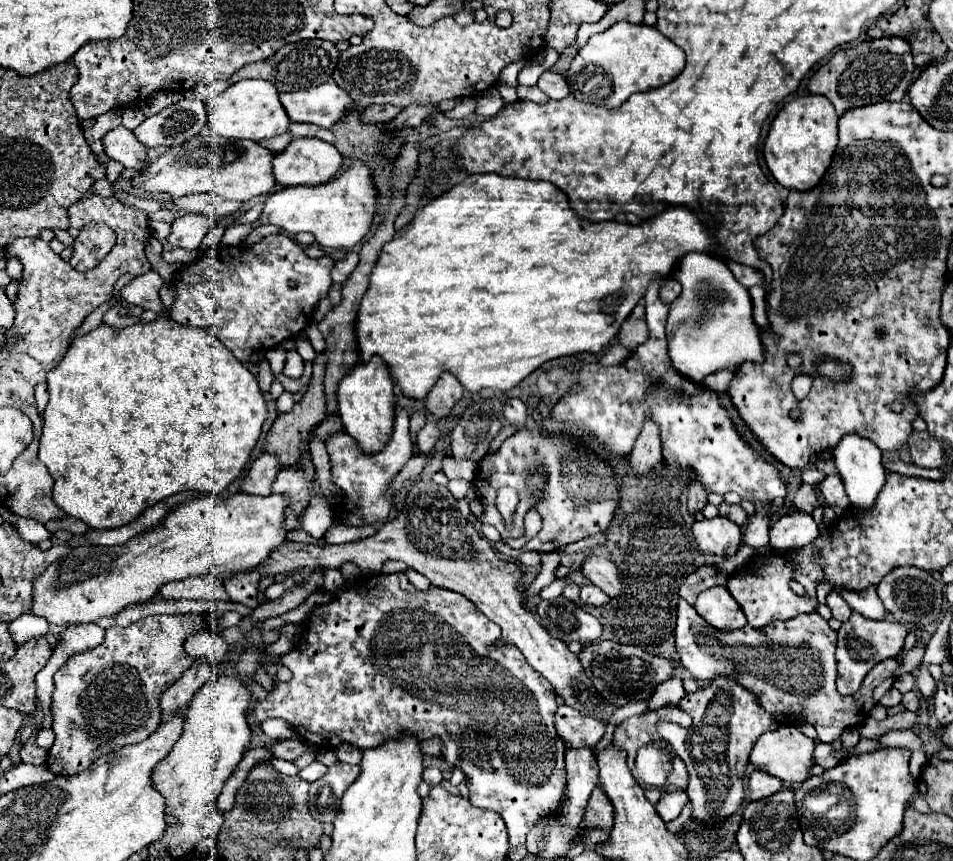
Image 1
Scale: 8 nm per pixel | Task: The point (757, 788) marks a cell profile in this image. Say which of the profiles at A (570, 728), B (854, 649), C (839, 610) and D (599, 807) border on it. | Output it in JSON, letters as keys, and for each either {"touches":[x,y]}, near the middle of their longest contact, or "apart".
{"A":"apart","B":"apart","C":"apart","D":"apart"}

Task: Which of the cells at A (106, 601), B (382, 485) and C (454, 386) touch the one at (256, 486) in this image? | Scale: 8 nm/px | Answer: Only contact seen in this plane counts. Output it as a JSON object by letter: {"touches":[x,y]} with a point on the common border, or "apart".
{"A":{"touches":[253,494]},"B":"apart","C":"apart"}

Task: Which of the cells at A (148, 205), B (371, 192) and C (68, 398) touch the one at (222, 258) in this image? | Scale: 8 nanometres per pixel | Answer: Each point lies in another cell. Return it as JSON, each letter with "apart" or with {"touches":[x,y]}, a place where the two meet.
{"A":"apart","B":{"touches":[230,245]},"C":{"touches":[232,352]}}

